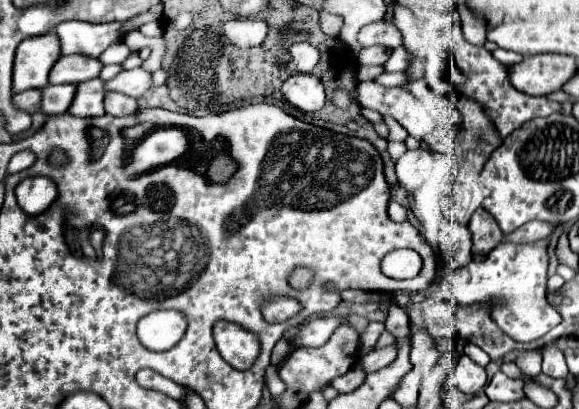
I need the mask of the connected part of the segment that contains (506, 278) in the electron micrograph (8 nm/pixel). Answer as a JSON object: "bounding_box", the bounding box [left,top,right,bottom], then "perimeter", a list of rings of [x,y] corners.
{"bounding_box":[439,240,562,342],"perimeter":[[[545,240],[537,244],[503,243],[493,249],[483,262],[472,260],[453,274],[447,274],[439,286],[443,300],[457,306],[493,302],[489,316],[497,326],[517,342],[533,342],[545,336],[562,318],[547,302],[547,254]]]}

